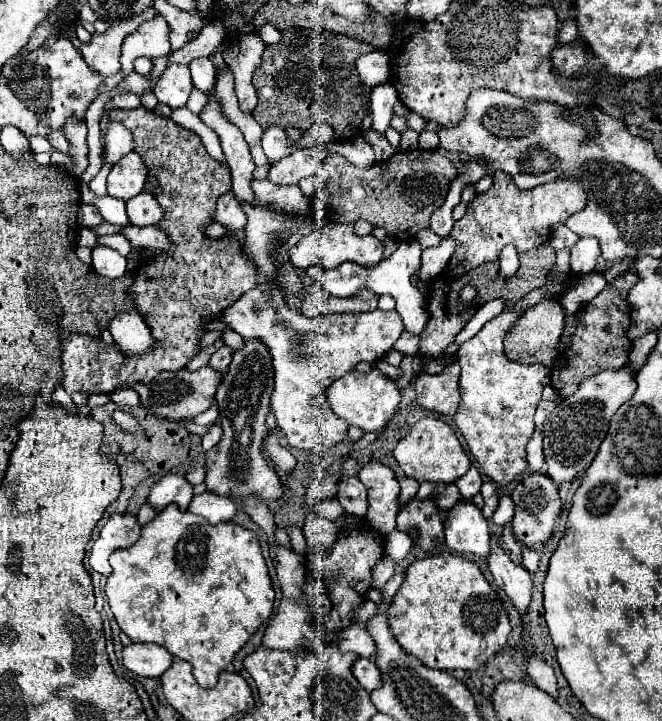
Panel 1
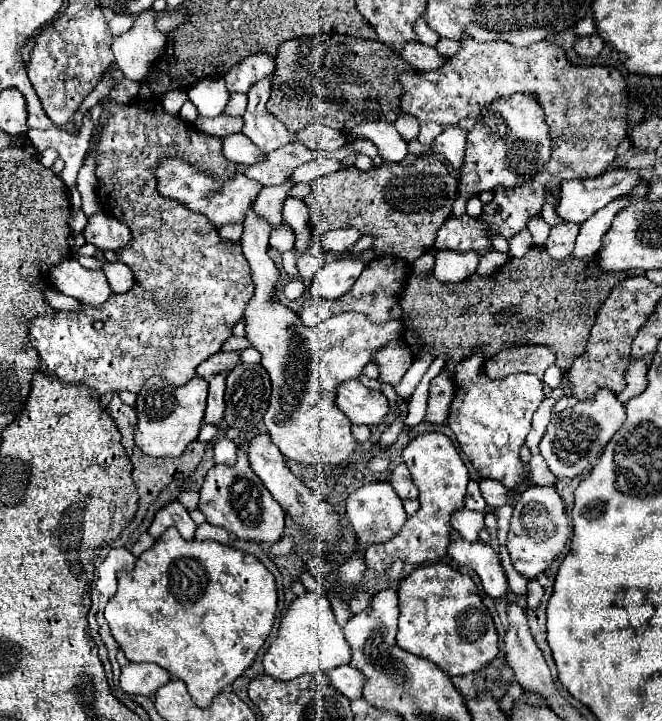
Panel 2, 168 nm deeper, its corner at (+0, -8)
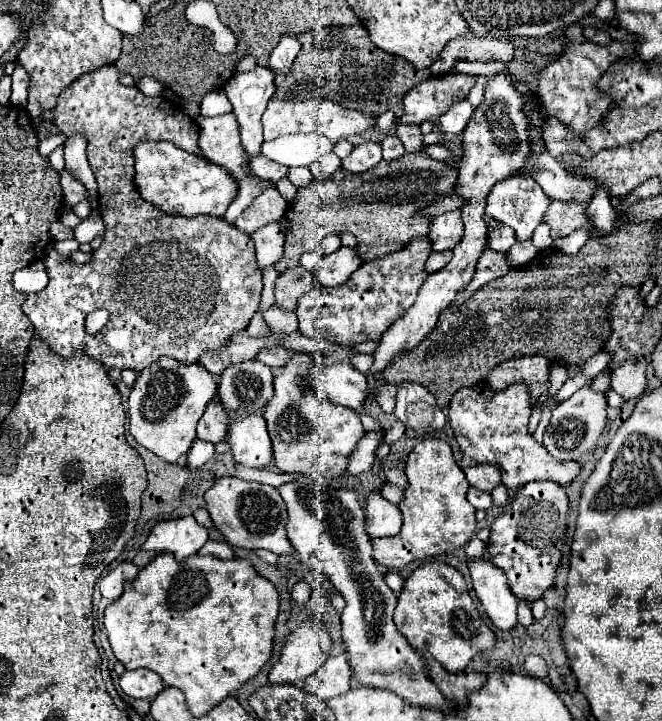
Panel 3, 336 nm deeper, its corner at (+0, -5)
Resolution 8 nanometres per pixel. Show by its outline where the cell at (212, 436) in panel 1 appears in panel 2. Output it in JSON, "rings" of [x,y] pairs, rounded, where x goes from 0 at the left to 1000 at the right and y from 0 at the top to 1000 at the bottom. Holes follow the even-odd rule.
{"rings":[[[332,609],[320,617],[320,626],[323,626],[323,639],[326,642],[341,642],[341,645],[350,645],[353,637],[356,637],[356,617],[353,612],[347,609]]]}

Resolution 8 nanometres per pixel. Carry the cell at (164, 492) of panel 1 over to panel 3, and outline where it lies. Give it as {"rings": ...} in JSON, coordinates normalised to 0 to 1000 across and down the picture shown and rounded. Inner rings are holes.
{"rings":[[[293,716],[239,724],[221,752],[215,755],[215,763],[227,763],[236,768],[260,766],[269,779],[278,779],[284,771],[299,768],[299,763],[311,755],[314,735],[302,730]]]}

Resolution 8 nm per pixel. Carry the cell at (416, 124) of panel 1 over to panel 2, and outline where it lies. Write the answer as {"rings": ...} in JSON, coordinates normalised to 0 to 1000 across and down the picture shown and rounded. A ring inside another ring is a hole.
{"rings":[[[637,171],[637,173],[634,173],[634,184],[631,184],[631,196],[634,196],[637,201],[650,201],[653,193],[656,193],[665,182],[671,182],[671,176],[662,173],[662,171]]]}

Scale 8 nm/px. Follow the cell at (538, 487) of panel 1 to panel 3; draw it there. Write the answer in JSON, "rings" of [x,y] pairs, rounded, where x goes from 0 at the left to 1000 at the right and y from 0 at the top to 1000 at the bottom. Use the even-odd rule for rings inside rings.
{"rings":[[[810,666],[785,677],[743,724],[734,766],[743,782],[767,799],[767,813],[779,829],[807,835],[837,813],[855,746],[855,710],[858,688],[852,677],[831,666]]]}

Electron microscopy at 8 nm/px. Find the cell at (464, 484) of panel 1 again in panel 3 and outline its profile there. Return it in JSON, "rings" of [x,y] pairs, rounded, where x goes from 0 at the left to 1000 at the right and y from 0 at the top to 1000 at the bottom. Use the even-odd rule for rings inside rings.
{"rings":[[[710,677],[707,680],[707,696],[719,707],[737,707],[743,702],[743,688],[740,688],[740,682],[728,682],[722,677]]]}

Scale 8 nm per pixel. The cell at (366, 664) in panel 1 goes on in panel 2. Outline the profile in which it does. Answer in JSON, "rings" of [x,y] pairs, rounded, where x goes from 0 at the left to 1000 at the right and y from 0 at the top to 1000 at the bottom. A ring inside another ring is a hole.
{"rings":[[[514,922],[495,933],[502,953],[508,953],[517,964],[523,964],[529,972],[547,967],[550,956],[550,933],[541,928],[532,928],[529,922]]]}

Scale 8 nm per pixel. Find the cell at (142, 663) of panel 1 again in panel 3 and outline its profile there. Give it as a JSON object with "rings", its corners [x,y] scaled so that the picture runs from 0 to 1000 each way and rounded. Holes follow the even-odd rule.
{"rings":[[[190,929],[181,938],[181,954],[196,968],[233,971],[248,957],[248,946],[230,929]]]}

